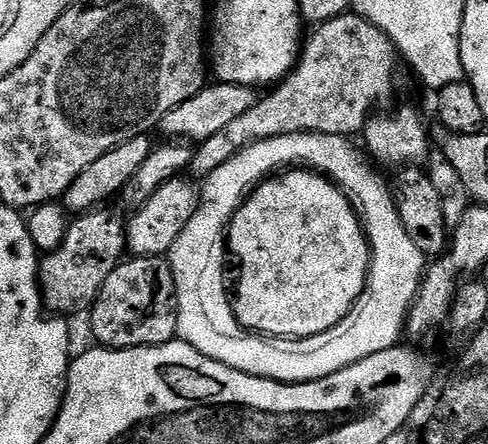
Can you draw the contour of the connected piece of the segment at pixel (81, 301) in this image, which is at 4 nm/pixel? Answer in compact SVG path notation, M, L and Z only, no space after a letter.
M102 205L78 214L69 224L63 245L40 256L37 284L41 287L41 301L46 312L57 317L70 317L80 311L88 312L103 289L103 281L107 281L107 277L111 277L114 269L123 262L127 251L127 219L109 209Z

